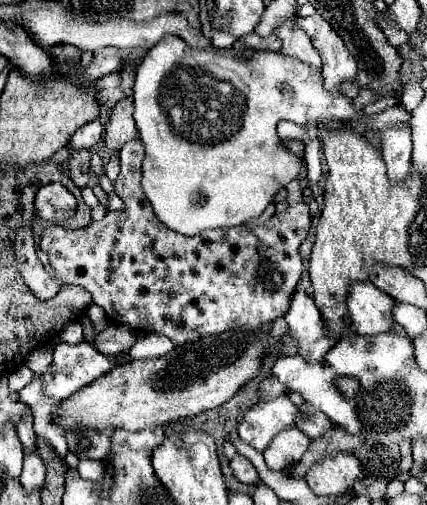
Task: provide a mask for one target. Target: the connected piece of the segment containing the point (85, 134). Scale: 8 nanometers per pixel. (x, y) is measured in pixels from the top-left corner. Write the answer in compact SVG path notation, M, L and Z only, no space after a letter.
M93 120L89 122L87 126L81 126L75 136L71 136L69 140L69 146L73 150L81 150L81 148L93 148L99 140L103 138L103 124L99 120Z

